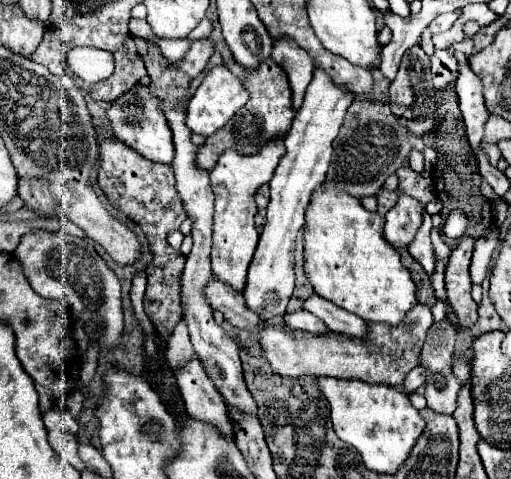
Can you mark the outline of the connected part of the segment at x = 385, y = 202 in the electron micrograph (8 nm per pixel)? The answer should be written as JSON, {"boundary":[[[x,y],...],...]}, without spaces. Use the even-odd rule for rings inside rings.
{"boundary":[[[381,187],[375,197],[377,197],[377,203],[379,203],[379,209],[377,209],[379,215],[385,215],[397,203],[397,191],[389,191],[385,187]]]}

